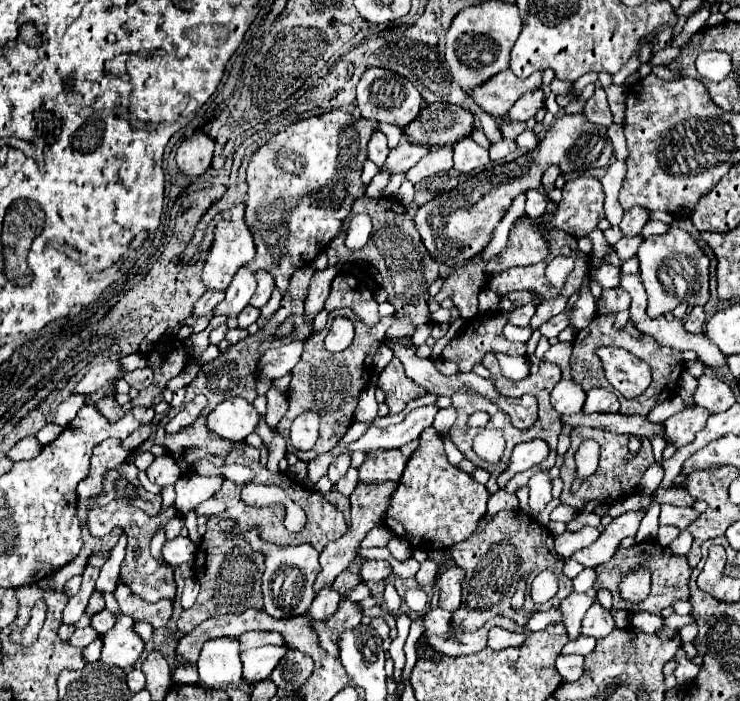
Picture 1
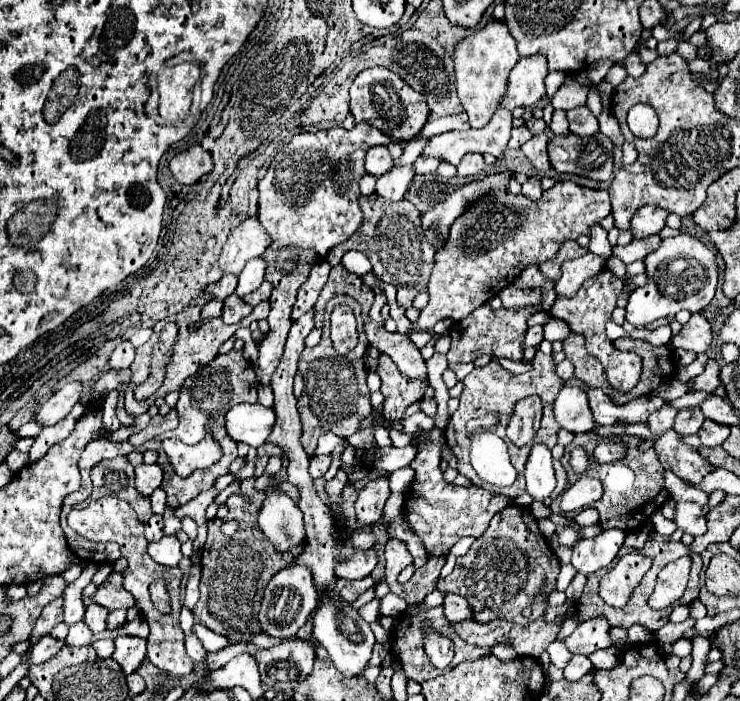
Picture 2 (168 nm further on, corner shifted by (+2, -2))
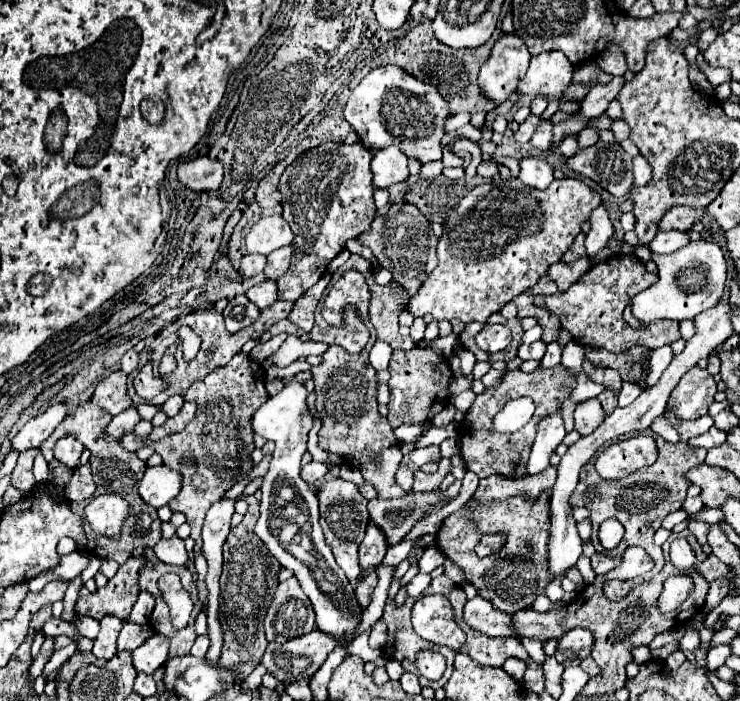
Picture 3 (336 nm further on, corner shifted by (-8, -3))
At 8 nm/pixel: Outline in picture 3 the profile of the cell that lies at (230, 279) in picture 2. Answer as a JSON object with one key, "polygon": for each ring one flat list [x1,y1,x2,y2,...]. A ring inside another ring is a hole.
{"polygon":[[247,254,247,256,243,256,239,268,241,278,247,280,247,278,259,274,259,272,263,270,263,266,265,266,265,258,267,258,267,256,261,256,261,254]]}

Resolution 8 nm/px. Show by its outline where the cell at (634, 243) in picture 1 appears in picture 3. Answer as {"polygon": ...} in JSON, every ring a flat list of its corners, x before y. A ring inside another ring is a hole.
{"polygon":[[671,230,671,232,659,232,659,234,651,240,649,248,653,250,653,254,671,254,671,252,683,248,687,242,689,242,689,238,687,238,685,232]]}

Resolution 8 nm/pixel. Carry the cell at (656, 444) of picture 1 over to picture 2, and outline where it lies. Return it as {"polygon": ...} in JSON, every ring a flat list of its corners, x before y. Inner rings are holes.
{"polygon":[[665,473,665,483,673,501,695,501,695,503,701,503,703,507,709,501,709,493,685,485,685,481,677,479,673,473]]}

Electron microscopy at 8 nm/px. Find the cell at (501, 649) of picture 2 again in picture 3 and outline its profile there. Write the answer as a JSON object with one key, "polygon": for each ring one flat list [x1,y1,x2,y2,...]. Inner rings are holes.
{"polygon":[[507,658,503,666,509,670,509,674,515,674,515,678,523,680,523,674,527,670,527,664,521,658]]}

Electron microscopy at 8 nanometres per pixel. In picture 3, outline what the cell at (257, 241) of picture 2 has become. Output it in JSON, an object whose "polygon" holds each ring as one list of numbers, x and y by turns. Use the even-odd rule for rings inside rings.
{"polygon":[[279,214,267,216,267,218,259,218,247,238,245,238,245,246,249,254,271,254,273,250,277,250,277,246,287,246,293,240,293,232,287,226,285,218]]}

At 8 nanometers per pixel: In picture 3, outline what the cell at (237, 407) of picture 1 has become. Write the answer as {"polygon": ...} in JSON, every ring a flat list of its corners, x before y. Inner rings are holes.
{"polygon":[[289,382,251,418,254,434,276,444,269,469,263,476,261,516,255,524,255,534,267,544,269,552,281,562,281,566,289,568,301,582,313,604,317,628,333,638,349,638,361,624,363,610,355,598,353,584,337,566,331,548,325,544,323,530,319,526,319,502,315,490,299,476,301,456,307,450,307,432,313,424,305,398,307,390,303,382]]}

